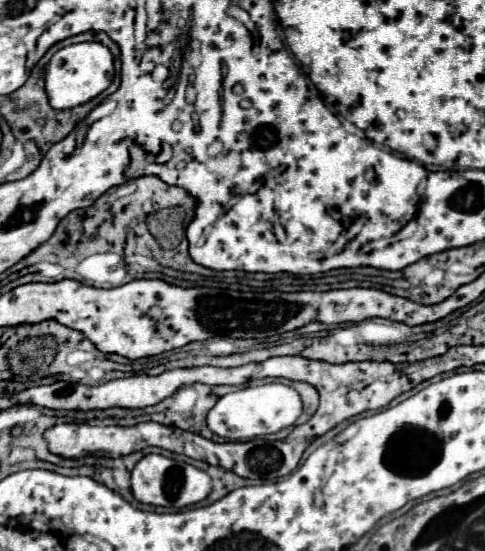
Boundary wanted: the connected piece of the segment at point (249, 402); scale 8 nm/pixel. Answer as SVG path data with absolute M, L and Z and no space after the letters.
M265 383L257 387L243 387L239 391L223 395L209 411L207 427L229 441L243 441L267 433L277 433L293 425L299 415L301 415L301 399L293 387L283 383Z

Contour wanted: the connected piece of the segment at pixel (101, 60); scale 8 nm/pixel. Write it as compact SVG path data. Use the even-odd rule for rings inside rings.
M89 41L63 47L51 57L45 69L45 91L49 95L49 105L53 109L71 109L81 103L87 103L111 85L113 75L113 57L103 43Z

